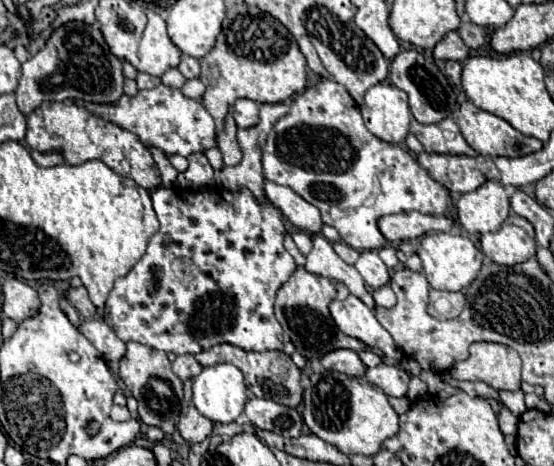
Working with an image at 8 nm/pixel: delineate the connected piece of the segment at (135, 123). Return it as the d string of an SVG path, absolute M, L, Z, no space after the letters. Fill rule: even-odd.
M159 84L153 90L139 90L139 94L133 96L133 98L123 96L119 100L119 104L115 104L115 106L83 104L81 100L75 100L75 104L89 108L93 114L103 116L105 120L111 120L113 124L119 124L119 126L121 126L121 118L123 118L125 128L135 132L145 146L157 146L167 156L171 156L171 154L189 156L193 152L205 152L207 148L215 146L213 118L205 110L205 106L201 102L197 102L197 100L185 98L179 90L167 88L163 84ZM185 132L187 132L187 140L179 140L179 138L185 136Z

